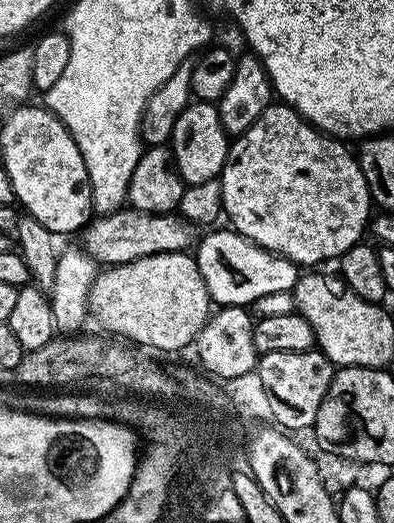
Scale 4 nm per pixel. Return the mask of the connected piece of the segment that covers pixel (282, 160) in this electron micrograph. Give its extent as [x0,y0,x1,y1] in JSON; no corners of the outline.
[220,102,372,265]

